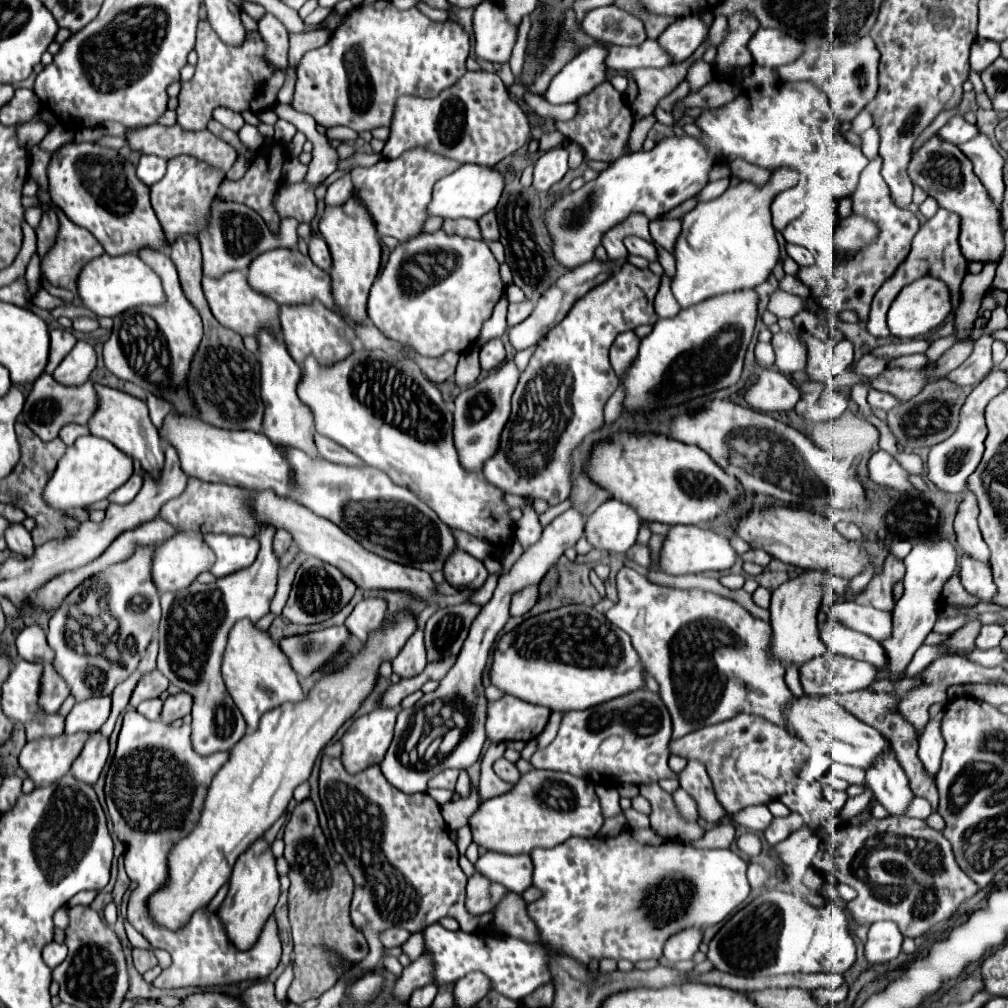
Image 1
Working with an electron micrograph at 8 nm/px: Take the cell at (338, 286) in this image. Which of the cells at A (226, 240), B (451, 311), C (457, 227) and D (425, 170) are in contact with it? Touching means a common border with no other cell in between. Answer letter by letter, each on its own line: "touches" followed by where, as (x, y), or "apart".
A: apart
B: touches (368, 295)
C: apart
D: touches (369, 214)

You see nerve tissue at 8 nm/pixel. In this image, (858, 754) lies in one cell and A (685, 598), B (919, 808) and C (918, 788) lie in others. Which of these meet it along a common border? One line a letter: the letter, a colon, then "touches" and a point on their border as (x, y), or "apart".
A: touches (785, 712)
B: apart
C: touches (864, 722)

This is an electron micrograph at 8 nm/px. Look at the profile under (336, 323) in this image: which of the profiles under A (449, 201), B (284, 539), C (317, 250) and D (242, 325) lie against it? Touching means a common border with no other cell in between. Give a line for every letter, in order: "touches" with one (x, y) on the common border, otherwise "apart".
A: apart
B: apart
C: apart
D: touches (279, 320)

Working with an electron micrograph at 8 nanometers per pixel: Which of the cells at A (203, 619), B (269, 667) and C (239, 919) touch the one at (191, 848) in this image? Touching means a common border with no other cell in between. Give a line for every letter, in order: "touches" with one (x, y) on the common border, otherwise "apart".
A: touches (239, 740)
B: touches (274, 709)
C: touches (240, 855)

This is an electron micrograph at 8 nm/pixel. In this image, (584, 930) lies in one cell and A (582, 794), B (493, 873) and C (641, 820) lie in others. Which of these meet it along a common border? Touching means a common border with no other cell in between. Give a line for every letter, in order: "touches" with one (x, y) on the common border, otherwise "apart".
A: touches (562, 843)
B: touches (532, 869)
C: touches (638, 827)

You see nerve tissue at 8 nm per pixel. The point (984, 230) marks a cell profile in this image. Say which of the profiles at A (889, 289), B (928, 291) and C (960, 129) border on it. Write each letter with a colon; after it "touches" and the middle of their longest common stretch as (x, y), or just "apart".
A: touches (959, 231)
B: apart
C: touches (944, 141)

